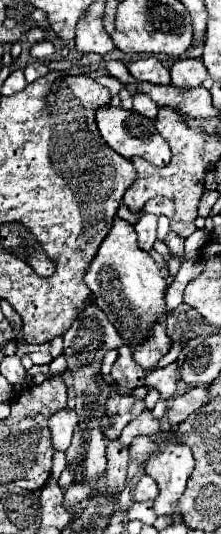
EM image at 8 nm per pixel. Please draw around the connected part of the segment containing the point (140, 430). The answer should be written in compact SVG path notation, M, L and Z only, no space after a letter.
M143 411L137 419L133 419L133 421L123 429L119 441L121 441L121 445L129 447L137 435L145 435L145 437L151 437L151 439L153 439L159 431L161 431L161 425L151 417L151 411Z

